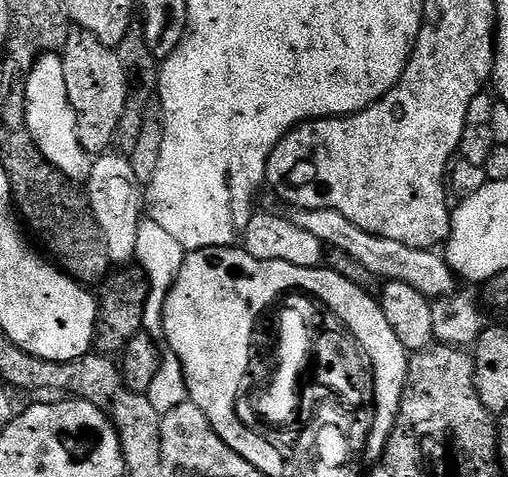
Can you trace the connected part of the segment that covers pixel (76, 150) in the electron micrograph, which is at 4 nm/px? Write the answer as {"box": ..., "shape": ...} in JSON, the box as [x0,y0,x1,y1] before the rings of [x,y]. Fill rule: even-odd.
{"box":[23,53,93,183],"shape":[[[45,53],[28,72],[28,80],[23,82],[26,99],[26,123],[38,151],[62,175],[73,183],[87,182],[92,170],[93,158],[84,150],[76,126],[76,112],[66,91],[64,62],[56,53]]]}

